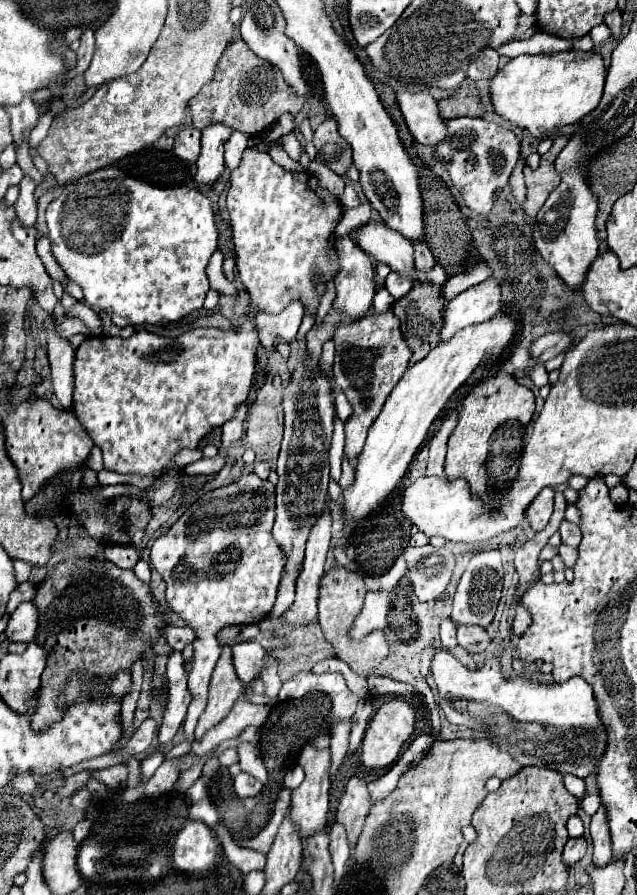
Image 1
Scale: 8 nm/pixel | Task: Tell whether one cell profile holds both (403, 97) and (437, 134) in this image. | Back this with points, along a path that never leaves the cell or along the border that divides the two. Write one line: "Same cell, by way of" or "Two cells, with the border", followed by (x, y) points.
Same cell, by way of (425, 114)

